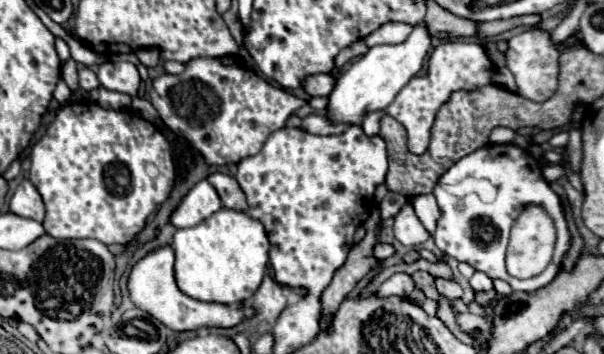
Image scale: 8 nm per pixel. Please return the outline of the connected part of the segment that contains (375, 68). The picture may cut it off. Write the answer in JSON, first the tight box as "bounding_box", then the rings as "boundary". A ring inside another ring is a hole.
{"bounding_box":[328,22,432,124],"boundary":[[[424,22],[416,24],[410,36],[400,44],[382,44],[370,48],[364,56],[360,56],[348,72],[344,72],[336,80],[336,90],[332,90],[328,118],[332,122],[346,122],[346,124],[360,124],[362,116],[374,110],[384,110],[396,94],[422,70],[428,52],[432,50],[430,32]]]}

